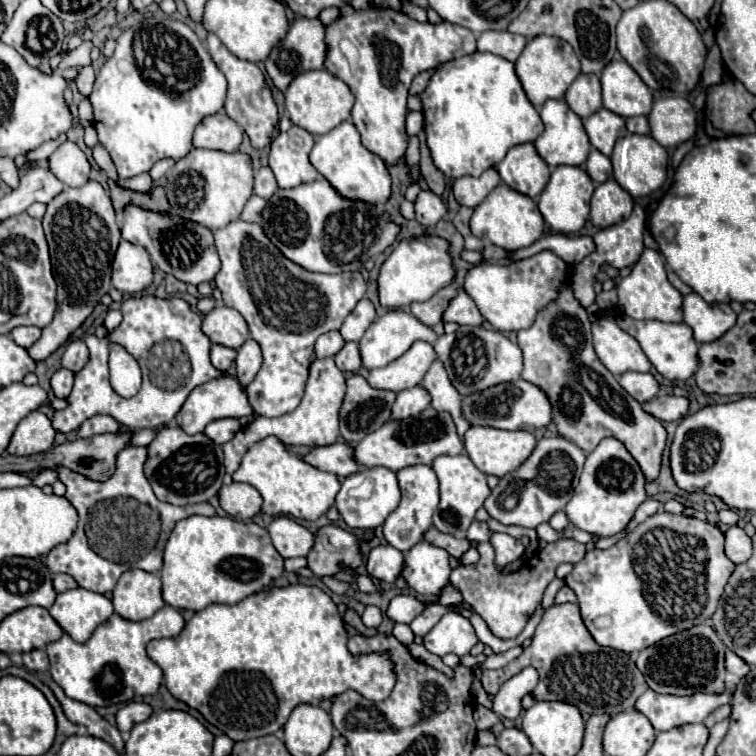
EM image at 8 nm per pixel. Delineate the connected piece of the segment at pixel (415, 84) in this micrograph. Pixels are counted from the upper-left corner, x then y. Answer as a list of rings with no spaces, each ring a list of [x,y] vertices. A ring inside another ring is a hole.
[[[428,69],[428,71],[422,71],[420,75],[416,75],[416,79],[412,81],[412,87],[410,87],[410,95],[420,95],[434,73],[436,73],[436,69]]]

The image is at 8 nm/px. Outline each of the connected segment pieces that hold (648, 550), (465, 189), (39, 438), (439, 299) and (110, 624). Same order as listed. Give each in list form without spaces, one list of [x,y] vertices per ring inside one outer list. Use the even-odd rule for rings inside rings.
[[[658,511],[644,523],[638,523],[630,535],[614,543],[610,549],[590,549],[586,557],[572,567],[564,581],[576,593],[582,619],[596,643],[632,653],[642,651],[668,635],[702,625],[712,617],[732,571],[734,563],[724,555],[724,535],[716,525]]]
[[[486,169],[480,177],[470,177],[470,175],[464,175],[464,177],[458,177],[454,179],[454,197],[460,205],[466,205],[466,207],[476,207],[480,205],[486,195],[500,183],[500,175],[496,169]]]
[[[32,411],[18,423],[8,445],[8,453],[10,455],[44,453],[52,447],[54,437],[56,431],[52,427],[52,421],[44,413]]]
[[[452,283],[444,289],[440,289],[432,299],[428,299],[424,303],[412,303],[410,313],[424,325],[434,327],[436,323],[442,321],[444,307],[448,307],[448,299],[452,299],[452,295],[456,295],[456,287],[458,287],[458,283]]]
[[[164,605],[154,617],[128,621],[114,613],[102,623],[86,643],[76,643],[70,635],[46,645],[50,675],[70,699],[92,707],[106,707],[132,701],[134,697],[154,695],[164,679],[162,669],[146,657],[146,643],[160,637],[176,637],[184,629],[184,617],[170,605]]]

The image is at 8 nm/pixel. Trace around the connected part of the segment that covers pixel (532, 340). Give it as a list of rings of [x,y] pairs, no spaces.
[[[562,285],[558,297],[538,313],[534,325],[518,331],[518,345],[524,353],[522,379],[546,393],[558,435],[576,443],[584,453],[594,451],[604,437],[616,437],[640,463],[646,479],[652,481],[658,477],[668,433],[660,419],[646,413],[642,403],[628,395],[600,363],[592,347],[590,325],[588,313],[574,297],[572,287]]]

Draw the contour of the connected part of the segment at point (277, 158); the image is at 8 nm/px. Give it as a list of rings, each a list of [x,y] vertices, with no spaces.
[[[292,125],[286,133],[280,133],[272,141],[270,169],[276,175],[278,187],[292,189],[318,177],[318,171],[308,161],[312,145],[314,137],[306,129],[296,125]]]

